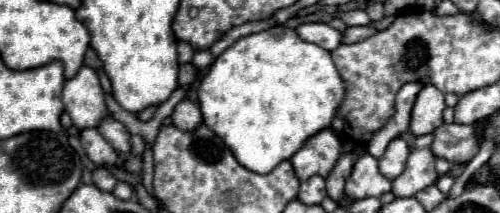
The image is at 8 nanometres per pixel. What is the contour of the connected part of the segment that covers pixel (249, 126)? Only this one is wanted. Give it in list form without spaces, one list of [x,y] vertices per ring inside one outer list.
[[[273,26],[269,30],[239,38],[219,58],[215,58],[197,92],[203,122],[207,122],[219,138],[223,138],[237,162],[251,172],[267,174],[279,162],[289,160],[307,138],[331,126],[331,120],[343,100],[345,86],[327,50],[317,44],[303,42],[293,28]]]

